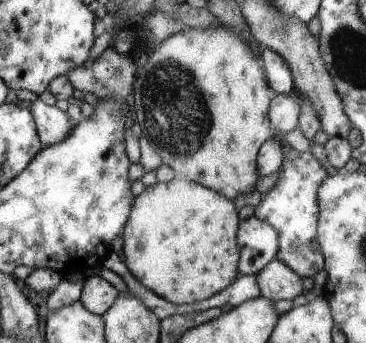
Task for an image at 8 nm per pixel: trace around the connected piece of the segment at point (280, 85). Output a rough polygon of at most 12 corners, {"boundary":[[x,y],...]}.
{"boundary":[[276,51],[261,53],[268,86],[277,95],[295,91],[288,63]]}

